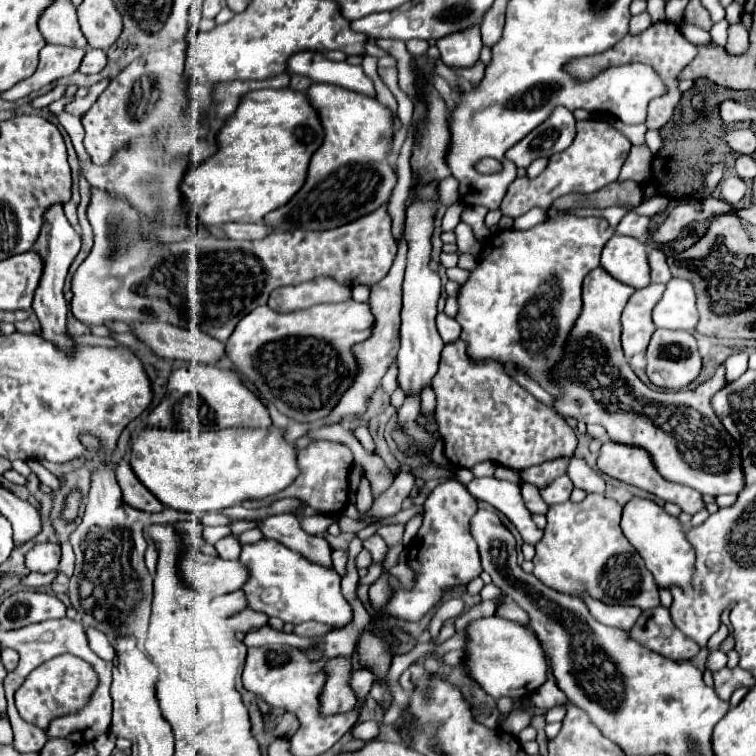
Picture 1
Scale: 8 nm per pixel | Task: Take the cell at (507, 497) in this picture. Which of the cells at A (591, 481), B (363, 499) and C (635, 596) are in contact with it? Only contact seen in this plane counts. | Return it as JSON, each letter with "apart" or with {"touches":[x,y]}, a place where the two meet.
{"A":"apart","B":"apart","C":{"touches":[540,538]}}

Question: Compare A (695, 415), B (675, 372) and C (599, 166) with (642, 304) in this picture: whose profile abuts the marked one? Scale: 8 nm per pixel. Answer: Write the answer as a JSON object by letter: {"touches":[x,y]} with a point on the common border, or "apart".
{"A":{"touches":[621,323]},"B":{"touches":[650,338]},"C":"apart"}

